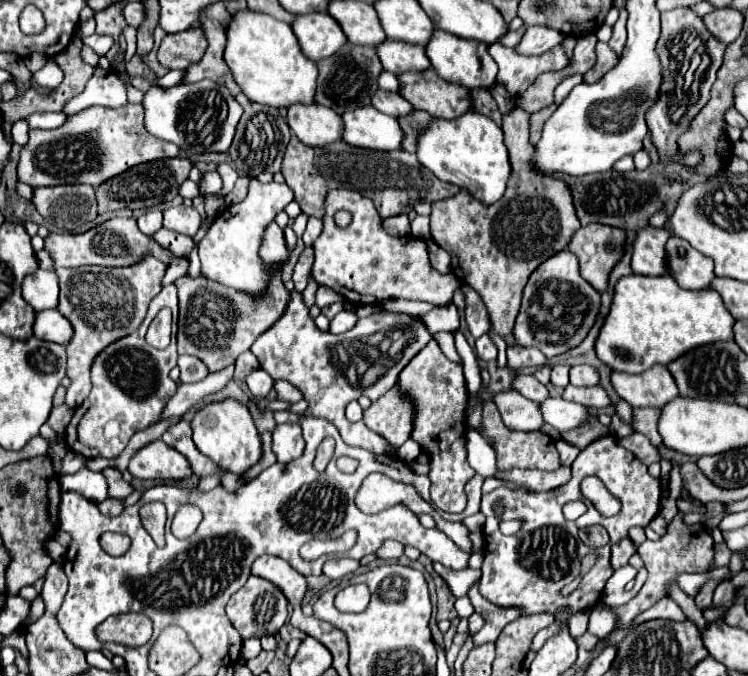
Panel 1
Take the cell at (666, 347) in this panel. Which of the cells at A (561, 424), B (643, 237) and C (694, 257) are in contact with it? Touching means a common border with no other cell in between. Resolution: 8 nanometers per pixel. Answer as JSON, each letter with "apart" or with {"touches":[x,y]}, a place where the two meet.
{"A":"apart","B":{"touches":[649,275]},"C":{"touches":[683,286]}}

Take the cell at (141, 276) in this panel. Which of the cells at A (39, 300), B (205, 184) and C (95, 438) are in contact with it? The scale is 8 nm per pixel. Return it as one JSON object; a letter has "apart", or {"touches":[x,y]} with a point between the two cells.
{"A":{"touches":[59,288]},"B":"apart","C":{"touches":[112,342]}}

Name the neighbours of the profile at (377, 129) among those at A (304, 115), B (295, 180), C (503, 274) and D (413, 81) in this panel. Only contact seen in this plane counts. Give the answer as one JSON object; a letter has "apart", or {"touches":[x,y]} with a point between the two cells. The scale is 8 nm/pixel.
{"A":{"touches":[341,127]},"B":{"touches":[376,149]},"C":"apart","D":"apart"}

